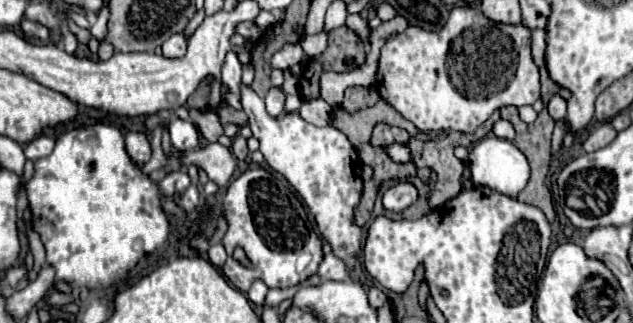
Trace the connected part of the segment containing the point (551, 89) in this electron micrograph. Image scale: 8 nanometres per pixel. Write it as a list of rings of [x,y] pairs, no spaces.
[[[538,66],[538,70],[540,70],[540,80],[542,80],[542,100],[548,102],[548,98],[552,98],[558,92],[560,86],[550,80],[550,76],[548,76],[548,72],[546,72],[544,66]]]

